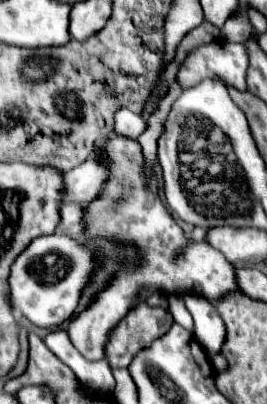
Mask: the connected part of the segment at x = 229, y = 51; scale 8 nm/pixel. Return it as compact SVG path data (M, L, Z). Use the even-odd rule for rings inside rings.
M215 39L211 43L205 43L205 45L199 45L195 49L191 49L183 63L179 65L179 71L177 71L177 83L183 87L183 89L189 89L193 85L197 85L199 81L203 81L205 77L207 79L215 79L227 87L235 87L239 91L245 91L247 89L247 83L245 83L245 77L247 77L247 49L241 45L241 43L231 43L231 41L225 41L225 39Z

